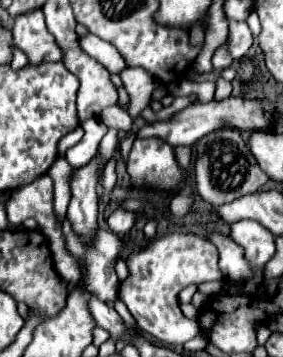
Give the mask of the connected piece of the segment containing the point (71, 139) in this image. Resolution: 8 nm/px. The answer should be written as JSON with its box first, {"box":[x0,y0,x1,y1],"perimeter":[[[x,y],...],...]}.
{"box":[58,127,84,153],"perimeter":[[[76,127],[74,131],[70,131],[70,133],[60,141],[60,145],[58,145],[60,153],[64,153],[64,151],[70,149],[70,147],[74,147],[74,145],[82,139],[82,135],[84,135],[84,129],[82,129],[82,127]]]}

